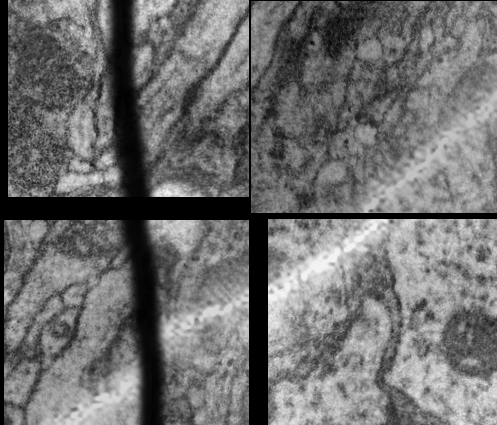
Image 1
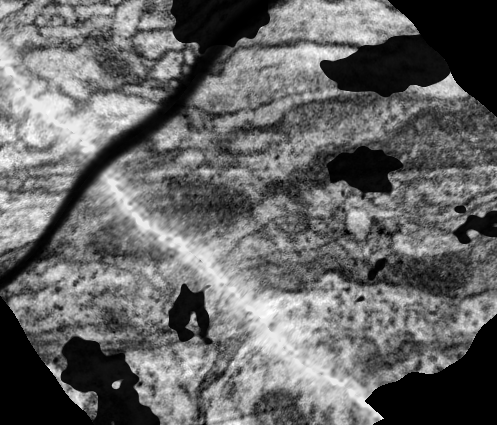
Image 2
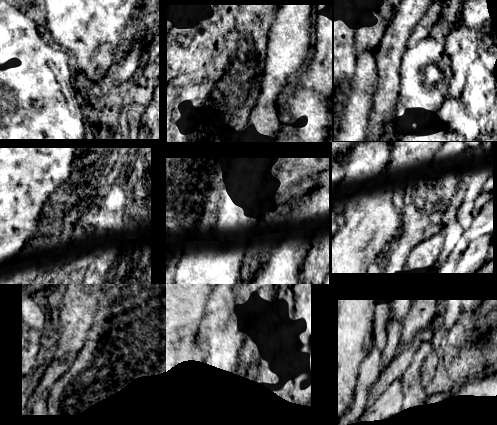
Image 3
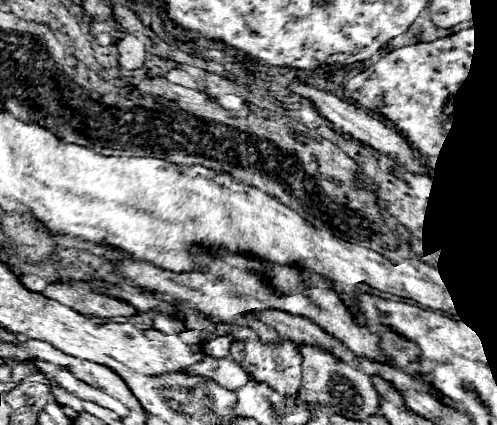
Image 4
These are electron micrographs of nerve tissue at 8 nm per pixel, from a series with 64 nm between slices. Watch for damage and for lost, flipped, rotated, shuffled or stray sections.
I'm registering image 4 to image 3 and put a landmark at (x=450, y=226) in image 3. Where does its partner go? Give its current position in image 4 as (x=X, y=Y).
(x=143, y=412)

